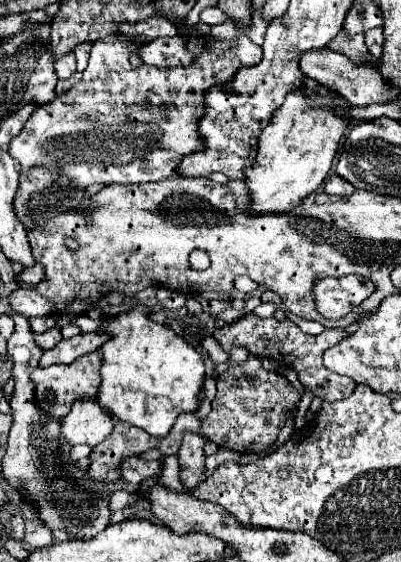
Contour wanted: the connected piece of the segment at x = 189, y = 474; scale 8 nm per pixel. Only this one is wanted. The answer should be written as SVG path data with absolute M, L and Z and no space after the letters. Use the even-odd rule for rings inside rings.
M185 433L179 449L179 465L181 465L181 481L187 489L193 489L197 483L205 479L205 439L199 433Z

